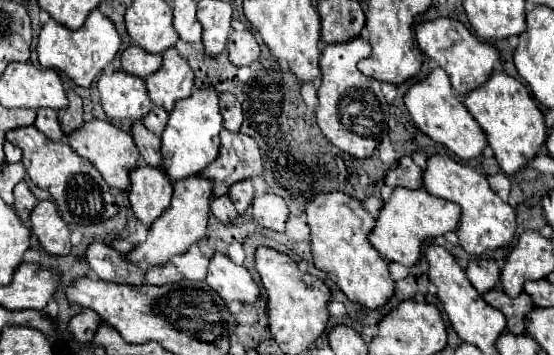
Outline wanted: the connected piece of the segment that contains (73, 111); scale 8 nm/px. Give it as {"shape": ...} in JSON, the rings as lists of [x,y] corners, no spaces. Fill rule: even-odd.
{"shape":[[[72,90],[66,96],[68,96],[68,106],[62,108],[58,112],[58,116],[60,116],[60,124],[62,124],[64,134],[70,134],[76,128],[80,128],[82,122],[84,122],[82,120],[82,98]]]}

